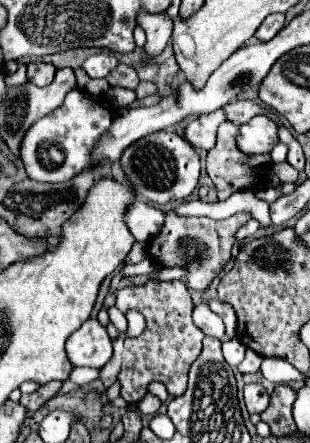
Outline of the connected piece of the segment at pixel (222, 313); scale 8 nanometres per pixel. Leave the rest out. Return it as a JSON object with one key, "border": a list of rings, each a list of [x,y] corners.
{"border":[[[209,301],[207,305],[225,321],[225,333],[227,333],[227,337],[229,339],[235,337],[235,311],[233,311],[233,307],[227,305],[227,303],[223,303],[223,301]]]}

